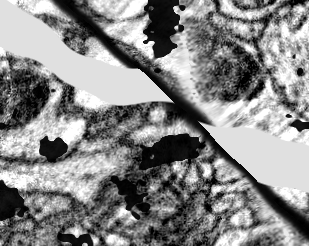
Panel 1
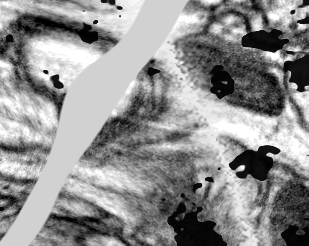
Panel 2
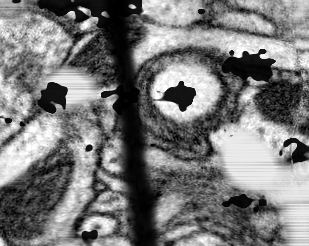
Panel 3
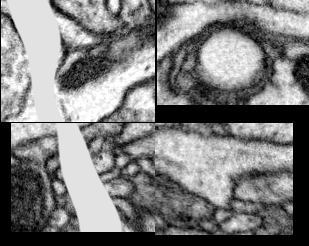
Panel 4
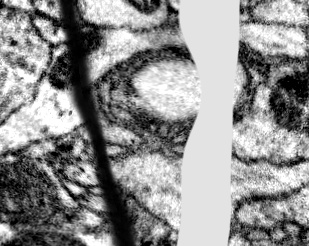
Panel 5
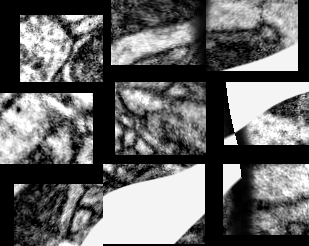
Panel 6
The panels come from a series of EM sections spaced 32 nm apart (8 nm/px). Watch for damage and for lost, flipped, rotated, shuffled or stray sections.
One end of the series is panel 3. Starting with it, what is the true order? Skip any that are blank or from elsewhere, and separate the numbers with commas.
3, 6, 1, 2, 5, 4

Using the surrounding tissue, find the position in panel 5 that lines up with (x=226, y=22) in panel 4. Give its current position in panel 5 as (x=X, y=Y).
(x=162, y=49)

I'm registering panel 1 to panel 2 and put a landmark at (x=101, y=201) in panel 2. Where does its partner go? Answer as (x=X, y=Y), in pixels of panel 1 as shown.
(x=81, y=191)

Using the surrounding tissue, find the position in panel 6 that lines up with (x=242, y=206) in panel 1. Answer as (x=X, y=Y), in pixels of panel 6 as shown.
(x=81, y=206)

